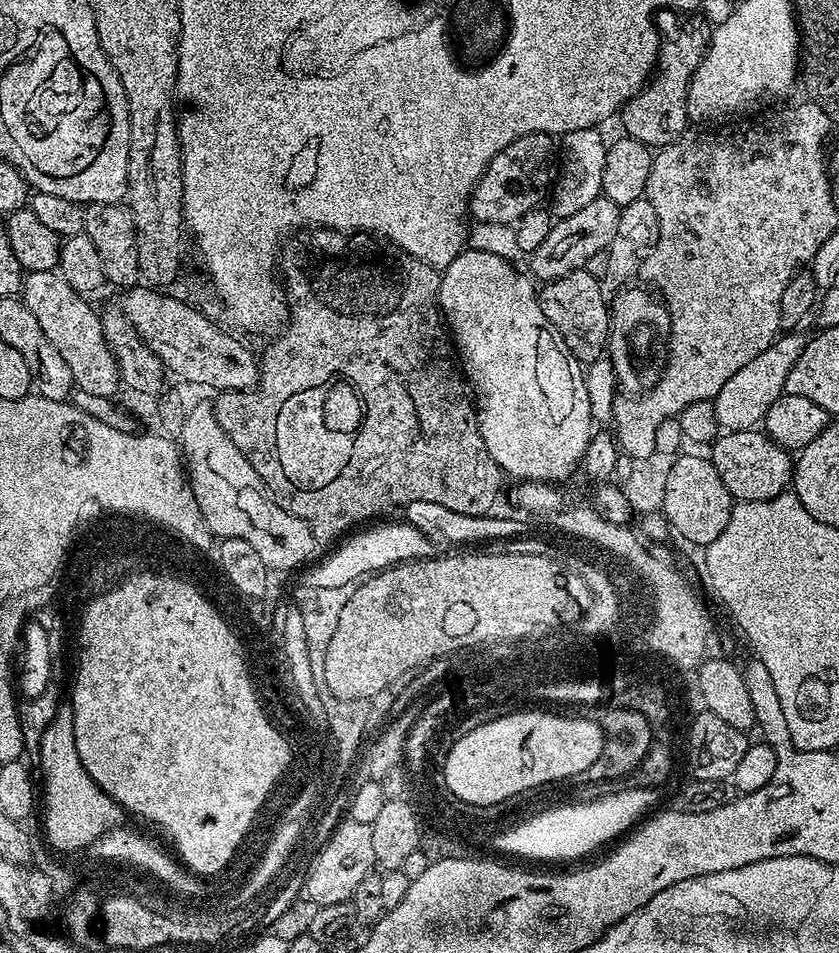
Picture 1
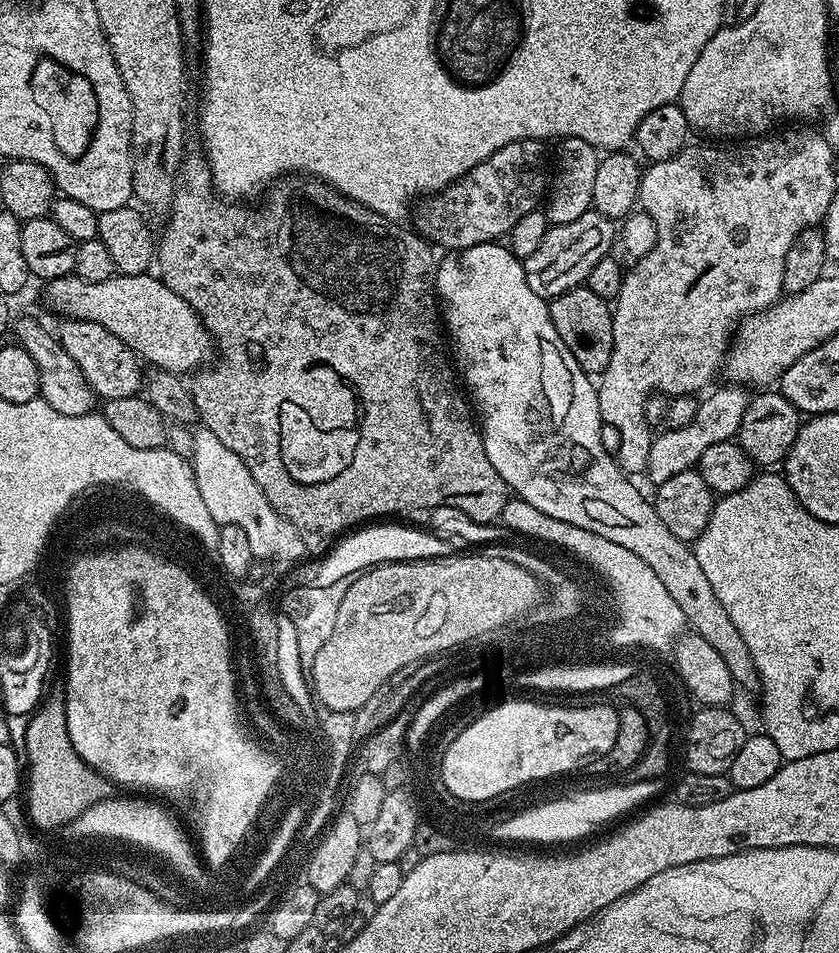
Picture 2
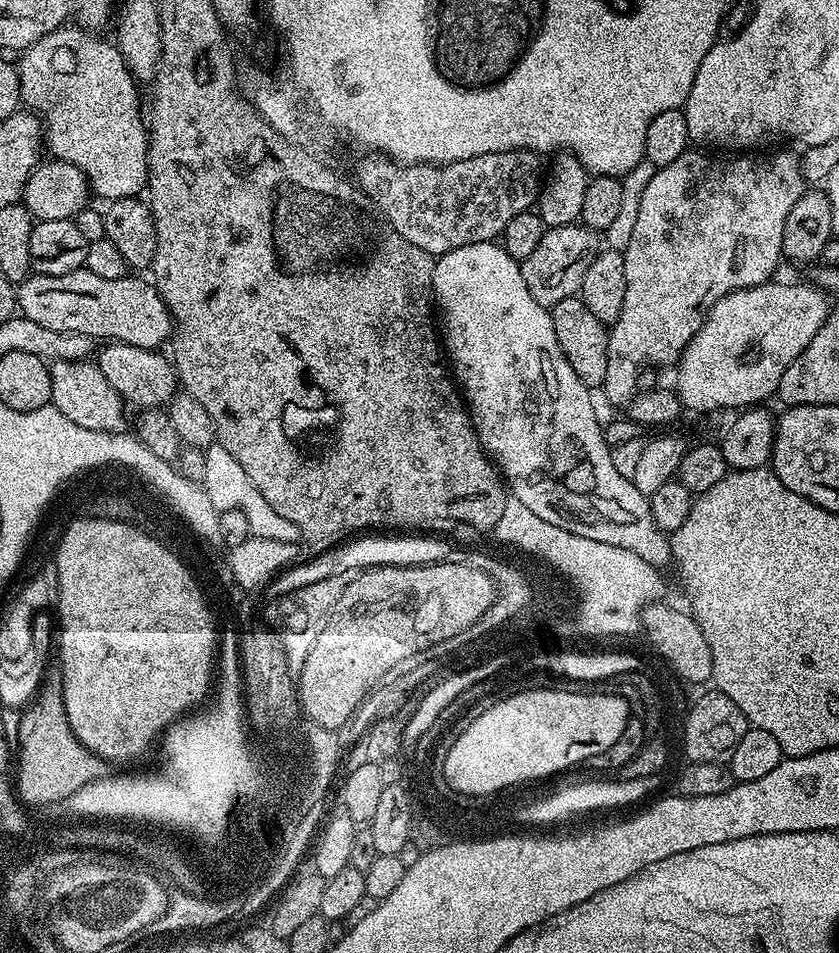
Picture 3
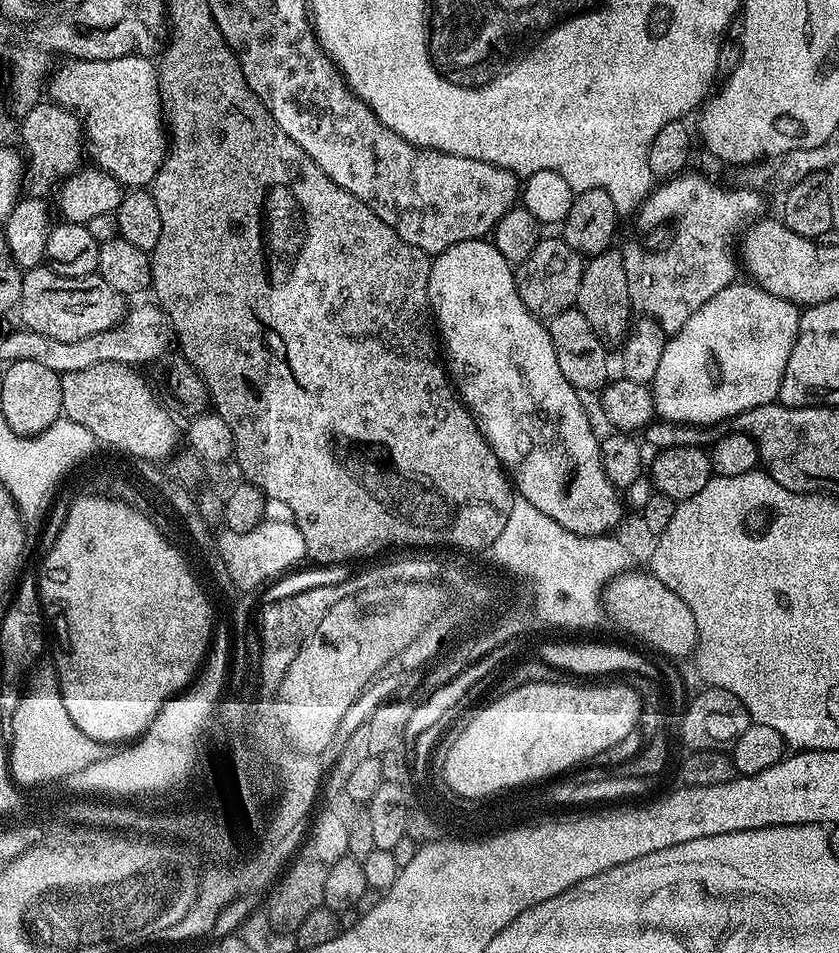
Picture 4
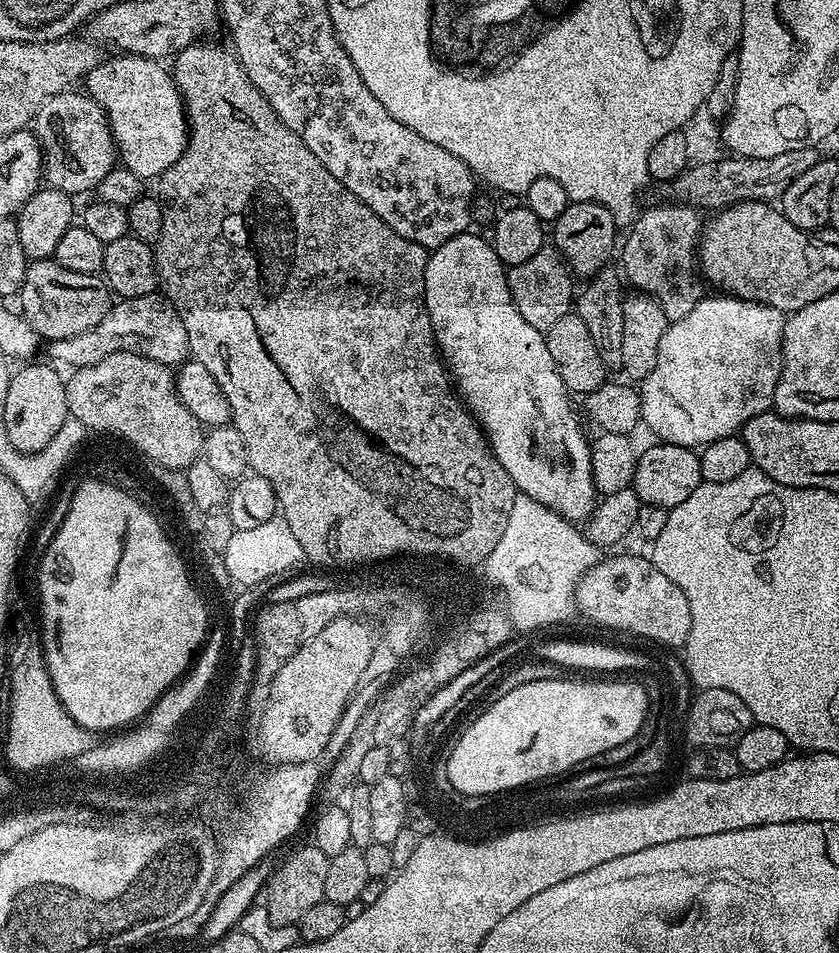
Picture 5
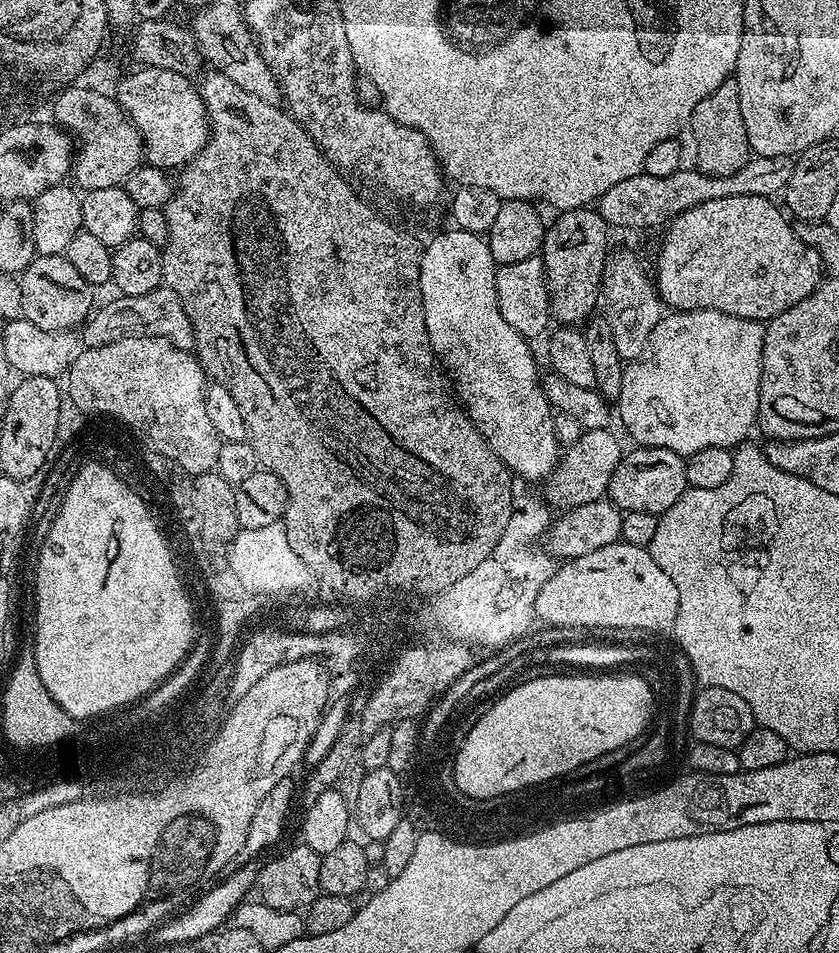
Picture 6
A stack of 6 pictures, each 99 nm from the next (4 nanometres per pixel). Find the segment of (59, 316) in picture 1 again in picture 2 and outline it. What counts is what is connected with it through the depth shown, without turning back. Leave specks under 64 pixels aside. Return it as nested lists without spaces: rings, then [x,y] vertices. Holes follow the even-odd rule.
[[[67,318],[59,322],[60,345],[66,350],[66,354],[70,354],[70,358],[74,358],[74,362],[78,362],[78,370],[82,370],[82,376],[101,401],[130,398],[145,387],[146,372],[143,372],[145,369],[140,357],[130,350],[130,346],[126,346],[126,342],[114,338],[114,334],[106,330],[106,326],[98,326],[98,322]]]

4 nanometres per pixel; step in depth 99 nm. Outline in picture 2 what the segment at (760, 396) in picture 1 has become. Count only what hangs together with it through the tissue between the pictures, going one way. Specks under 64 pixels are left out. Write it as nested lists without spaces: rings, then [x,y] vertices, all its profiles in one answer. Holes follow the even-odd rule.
[[[727,386],[720,388],[709,400],[700,400],[698,414],[694,414],[694,422],[690,426],[681,428],[668,428],[664,433],[653,435],[650,446],[650,458],[646,458],[648,467],[647,479],[652,479],[653,485],[667,482],[674,478],[674,474],[682,474],[682,470],[690,470],[699,465],[702,454],[710,450],[710,446],[718,446],[718,442],[733,439],[742,426],[742,416],[746,414],[749,393],[740,386]],[[745,392],[745,393],[744,393]]]

